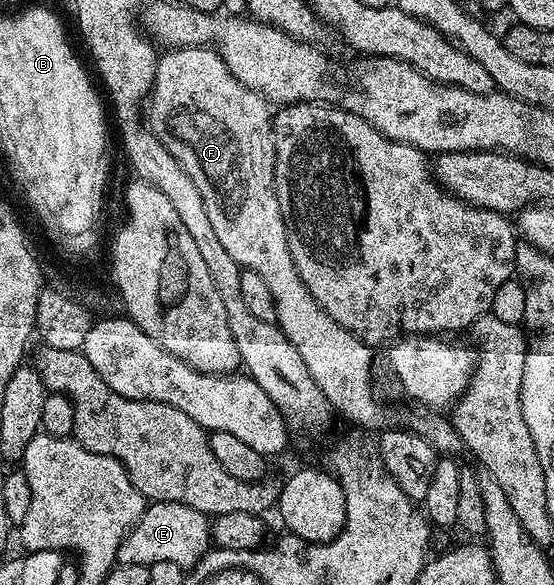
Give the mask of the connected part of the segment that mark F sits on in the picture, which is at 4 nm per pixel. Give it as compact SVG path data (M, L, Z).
M210 46L167 49L158 56L158 60L155 80L151 86L150 96L145 103L145 126L147 130L154 133L157 141L161 141L161 145L165 145L165 149L169 149L169 153L173 153L173 157L177 157L177 165L181 165L181 169L185 169L185 173L189 173L193 185L197 185L197 190L201 193L201 201L205 201L205 213L209 213L209 221L217 233L217 241L221 241L221 246L229 252L229 257L233 257L233 261L237 261L240 269L261 273L261 277L265 277L265 285L269 285L269 293L273 293L273 301L277 305L275 322L283 330L285 337L289 337L289 341L295 346L297 353L301 353L301 361L305 361L305 367L312 374L313 381L317 381L317 387L321 389L321 393L325 393L332 412L339 414L340 411L349 422L356 423L359 427L386 428L388 426L387 415L383 412L382 405L375 400L375 391L371 388L372 348L368 344L362 343L358 337L353 333L349 333L341 325L337 325L337 321L333 321L333 317L329 317L329 313L325 313L325 309L321 309L321 305L317 305L315 298L307 291L305 281L301 281L297 265L293 265L293 257L289 253L289 245L287 244L287 230L281 217L281 205L277 201L277 193L275 192L275 129L273 126L272 104L253 89L241 85L241 81L237 81L237 77L233 77L233 73L229 73L222 57Z

